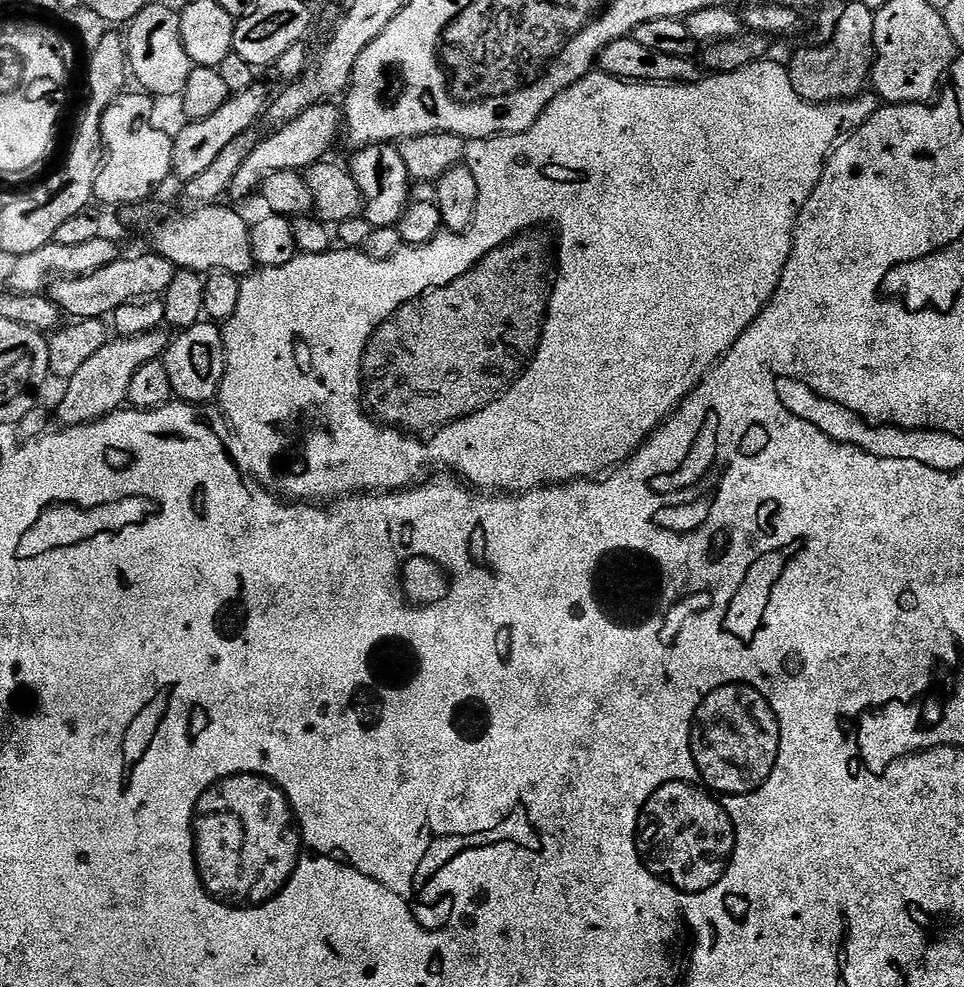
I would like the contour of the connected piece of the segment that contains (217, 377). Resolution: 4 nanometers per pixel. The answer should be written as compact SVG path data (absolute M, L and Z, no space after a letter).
M199 322L177 331L162 353L170 386L181 401L189 404L208 404L217 399L224 380L224 334L215 323Z

